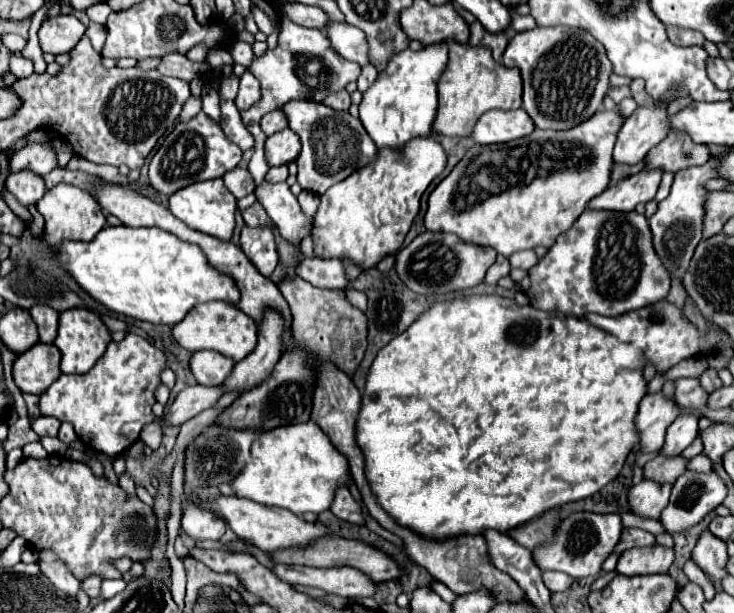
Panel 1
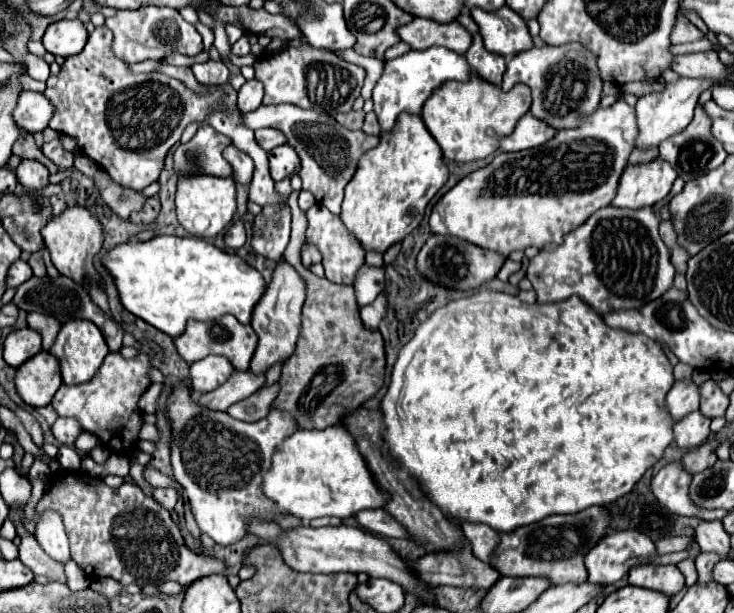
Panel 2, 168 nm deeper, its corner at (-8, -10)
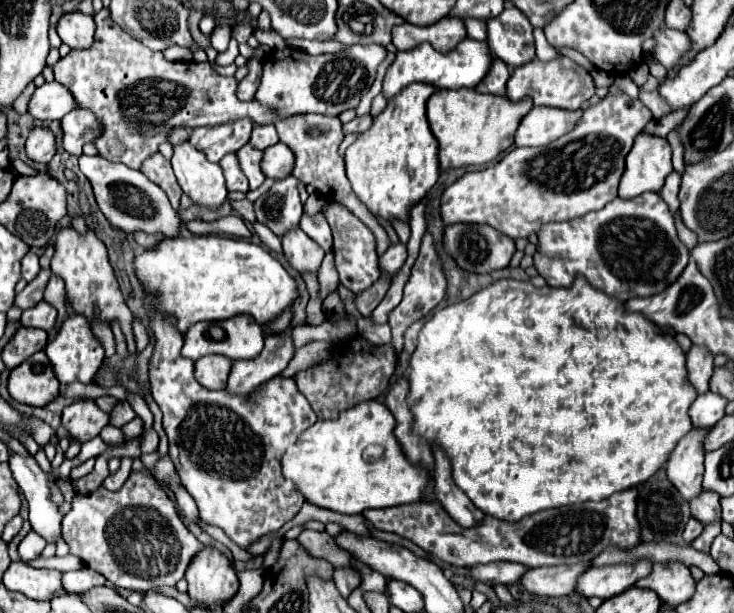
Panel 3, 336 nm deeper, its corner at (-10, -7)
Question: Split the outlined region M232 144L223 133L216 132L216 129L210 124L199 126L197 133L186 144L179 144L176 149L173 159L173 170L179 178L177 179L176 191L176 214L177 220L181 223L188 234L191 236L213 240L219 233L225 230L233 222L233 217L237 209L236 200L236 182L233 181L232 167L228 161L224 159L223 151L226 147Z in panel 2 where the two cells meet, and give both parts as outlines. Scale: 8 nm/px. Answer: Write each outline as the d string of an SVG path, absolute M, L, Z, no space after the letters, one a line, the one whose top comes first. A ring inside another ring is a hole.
M210 124L199 126L197 133L186 144L179 144L173 159L176 176L216 175L231 178L232 167L224 159L223 151L232 144L223 133Z
M196 174L179 176L176 191L176 214L181 223L191 236L213 240L233 222L237 209L236 182L226 176Z

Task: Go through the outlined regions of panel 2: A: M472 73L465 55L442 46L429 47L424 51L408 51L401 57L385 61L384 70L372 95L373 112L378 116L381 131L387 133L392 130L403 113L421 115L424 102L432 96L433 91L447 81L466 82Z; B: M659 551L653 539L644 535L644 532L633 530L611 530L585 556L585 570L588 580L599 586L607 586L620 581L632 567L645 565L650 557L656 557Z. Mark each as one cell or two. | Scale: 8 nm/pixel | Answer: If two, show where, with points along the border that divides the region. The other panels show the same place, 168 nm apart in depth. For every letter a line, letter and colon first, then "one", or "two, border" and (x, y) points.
A: one
B: one

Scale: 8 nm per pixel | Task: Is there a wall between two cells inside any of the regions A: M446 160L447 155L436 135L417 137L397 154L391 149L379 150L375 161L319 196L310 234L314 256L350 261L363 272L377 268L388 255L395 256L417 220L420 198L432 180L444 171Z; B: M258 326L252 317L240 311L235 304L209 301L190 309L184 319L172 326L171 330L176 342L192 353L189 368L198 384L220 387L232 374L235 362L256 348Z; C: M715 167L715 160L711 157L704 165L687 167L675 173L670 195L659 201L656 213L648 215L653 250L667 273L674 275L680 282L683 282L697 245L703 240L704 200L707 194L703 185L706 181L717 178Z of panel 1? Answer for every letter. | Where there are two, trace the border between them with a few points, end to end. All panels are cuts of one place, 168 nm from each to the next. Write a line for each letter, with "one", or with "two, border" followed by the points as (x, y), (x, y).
A: one
B: two, border (192, 353), (195, 350), (209, 348), (217, 350), (235, 361)
C: one

